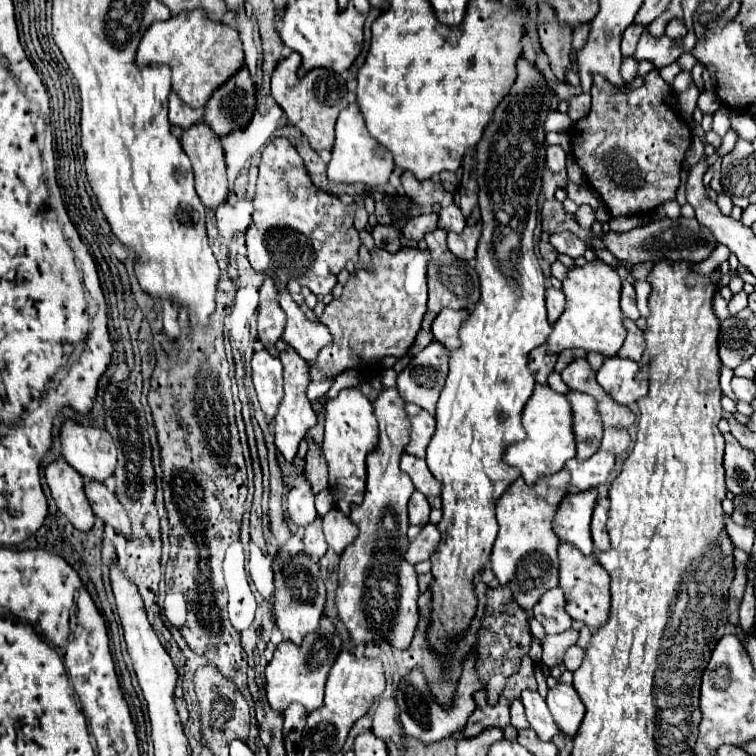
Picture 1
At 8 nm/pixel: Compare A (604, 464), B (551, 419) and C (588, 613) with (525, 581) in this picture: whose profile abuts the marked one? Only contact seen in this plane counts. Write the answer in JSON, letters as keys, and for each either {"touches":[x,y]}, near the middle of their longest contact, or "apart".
{"A":{"touches":[569,478]},"B":{"touches":[540,476]},"C":{"touches":[559,564]}}

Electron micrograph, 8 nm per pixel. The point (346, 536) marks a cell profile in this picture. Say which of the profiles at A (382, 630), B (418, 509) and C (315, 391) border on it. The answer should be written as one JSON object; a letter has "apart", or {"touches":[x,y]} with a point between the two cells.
{"A":{"touches":[355,535]},"B":"apart","C":"apart"}

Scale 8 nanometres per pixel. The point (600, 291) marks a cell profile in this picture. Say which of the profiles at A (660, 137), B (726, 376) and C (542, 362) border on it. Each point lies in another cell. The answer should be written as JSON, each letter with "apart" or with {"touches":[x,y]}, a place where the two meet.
{"A":"apart","B":"apart","C":{"touches":[550,352]}}

